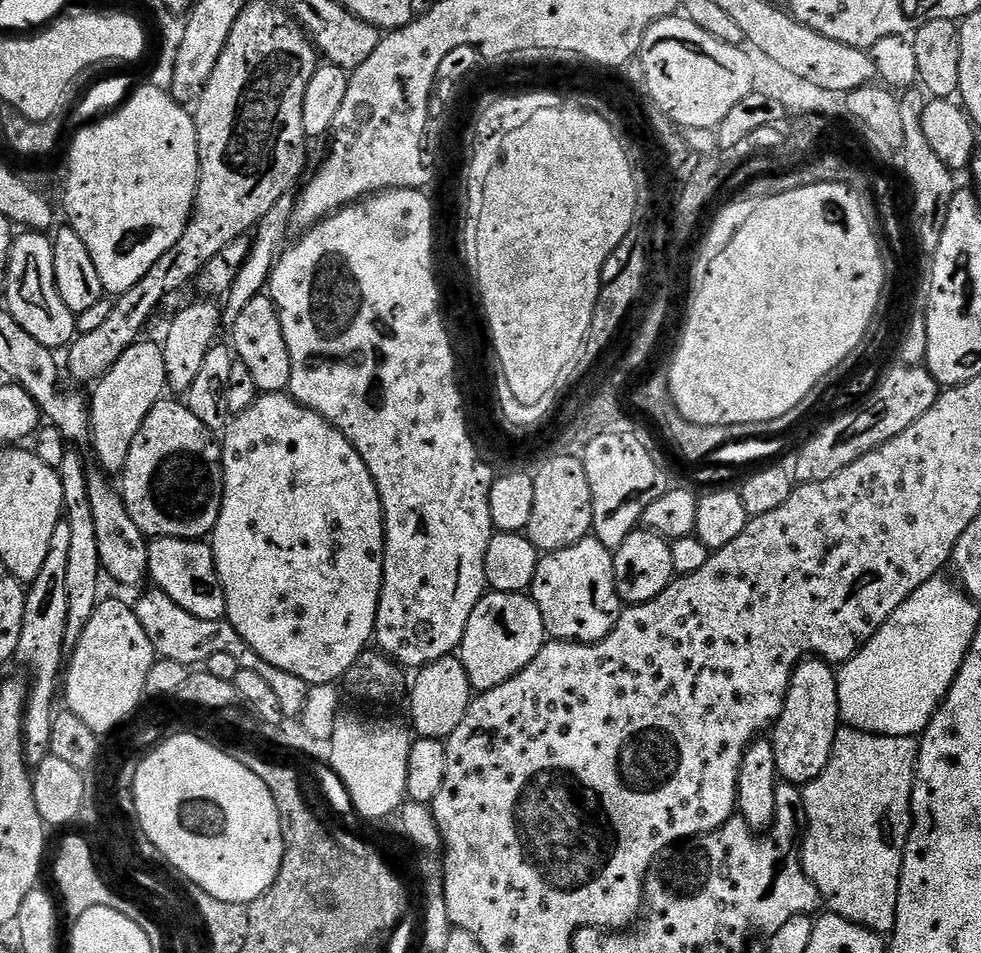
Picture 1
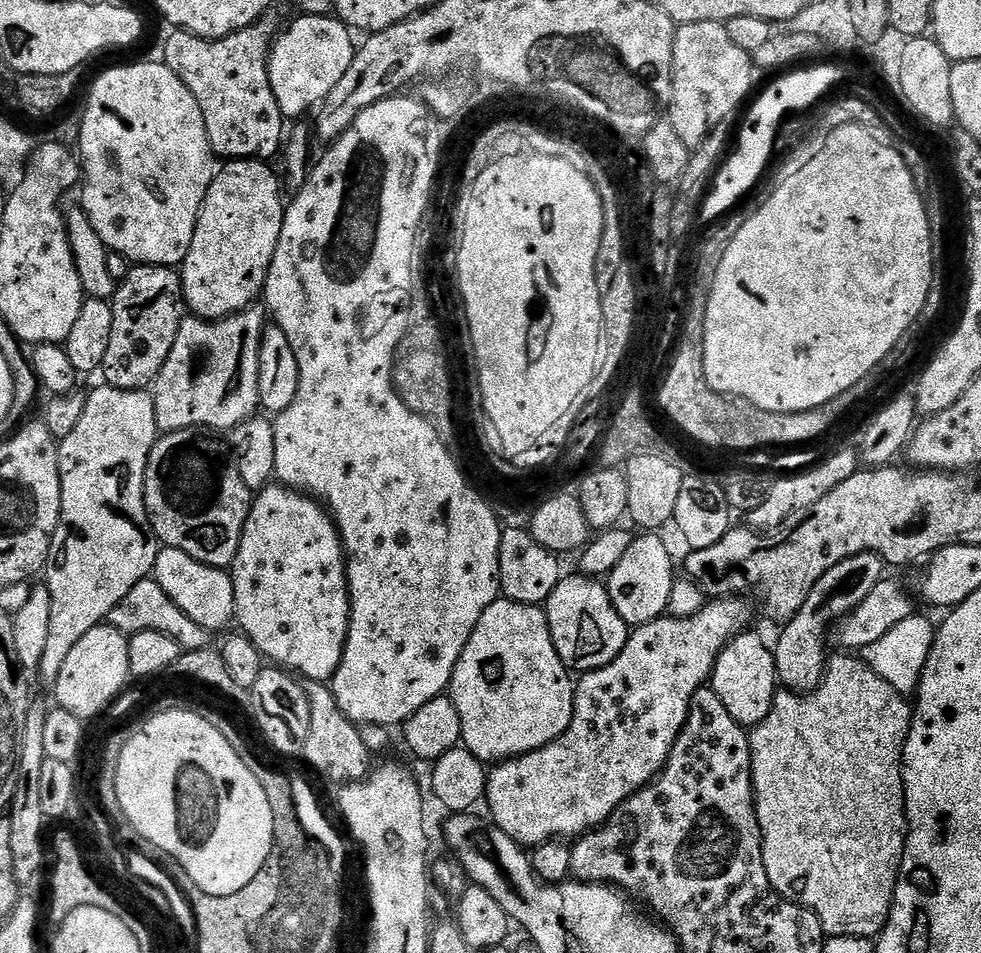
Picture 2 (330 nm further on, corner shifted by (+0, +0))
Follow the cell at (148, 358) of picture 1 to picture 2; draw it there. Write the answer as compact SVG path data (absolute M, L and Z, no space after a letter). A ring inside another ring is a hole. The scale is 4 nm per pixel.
M99 386L100 388L91 389L88 392L88 401L86 410L82 410L82 419L66 439L59 441L60 446L60 477L62 478L62 510L60 511L60 521L52 535L50 542L50 554L48 563L44 565L42 573L50 590L50 631L48 631L46 641L46 651L42 654L42 662L38 669L40 680L48 686L54 686L58 682L58 674L62 674L62 666L66 663L66 658L70 655L70 650L81 640L85 634L90 634L108 619L108 615L126 598L126 593L133 586L138 586L138 582L149 579L153 575L156 559L162 547L156 535L152 533L150 518L146 510L146 498L144 497L144 479L146 478L146 466L152 453L152 447L155 446L158 439L158 429L156 426L156 415L154 414L154 402L152 401L152 392L148 390L122 390L121 388L109 388Z

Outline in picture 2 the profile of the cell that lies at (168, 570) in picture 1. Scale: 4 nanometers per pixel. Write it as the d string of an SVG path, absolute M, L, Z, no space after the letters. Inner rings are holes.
M161 547L156 566L154 579L166 594L170 594L170 602L182 610L193 622L198 622L209 634L223 633L229 623L236 618L236 603L234 602L234 582L225 569L206 566L206 562L198 562L198 558L190 558L182 550Z

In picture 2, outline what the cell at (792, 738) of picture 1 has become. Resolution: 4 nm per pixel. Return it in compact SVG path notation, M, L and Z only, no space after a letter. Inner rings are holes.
M863 552L838 562L838 566L830 566L830 570L826 570L826 574L822 574L822 578L818 578L818 582L810 590L810 598L806 598L802 610L798 610L798 614L794 614L792 621L779 629L780 637L777 638L776 644L774 640L776 674L779 683L785 689L807 694L814 691L822 683L824 670L830 659L827 640L828 627L832 623L835 625L842 621L849 612L854 611L863 602L863 599L870 594L870 590L874 590L874 586L878 586L878 582L885 579L886 572L884 571L886 571L886 565L882 557L877 556L875 552Z

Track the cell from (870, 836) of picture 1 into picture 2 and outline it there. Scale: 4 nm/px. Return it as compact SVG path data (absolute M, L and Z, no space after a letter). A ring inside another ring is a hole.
M833 655L825 670L824 680L814 691L801 694L791 690L777 691L770 712L755 728L751 729L750 758L752 759L752 789L756 799L756 818L762 838L762 858L772 889L784 900L810 909L822 922L825 937L867 936L879 937L886 926L892 909L892 899L896 893L896 880L900 877L900 867L904 861L904 847L908 841L908 815L904 801L904 743L912 725L913 705L906 701L905 693L894 690L886 678L878 678L872 667L859 655Z

